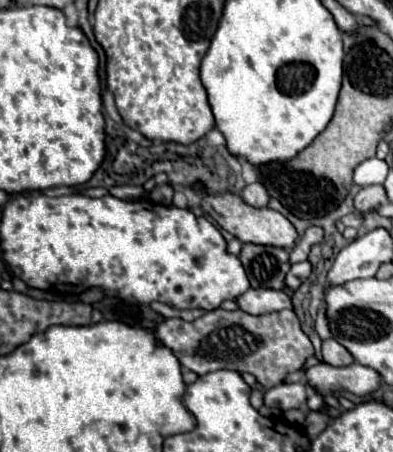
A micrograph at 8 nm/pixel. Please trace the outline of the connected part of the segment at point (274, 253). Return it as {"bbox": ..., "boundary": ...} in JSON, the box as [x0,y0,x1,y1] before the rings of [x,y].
{"bbox":[240,244,290,290],"boundary":[[[244,244],[240,252],[240,262],[250,280],[250,288],[272,288],[284,290],[284,278],[290,270],[288,252],[274,246],[252,246]]]}

